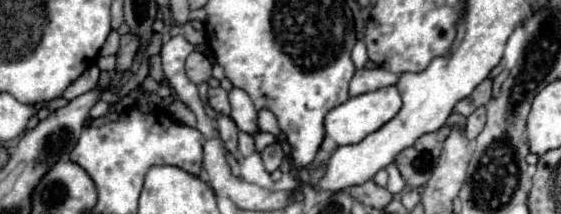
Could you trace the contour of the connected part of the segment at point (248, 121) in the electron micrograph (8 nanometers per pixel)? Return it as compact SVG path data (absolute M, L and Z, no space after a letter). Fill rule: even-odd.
M231 88L229 90L229 102L231 102L231 118L235 120L237 128L247 132L247 134L259 132L257 110L255 110L251 98L245 94L245 90Z

